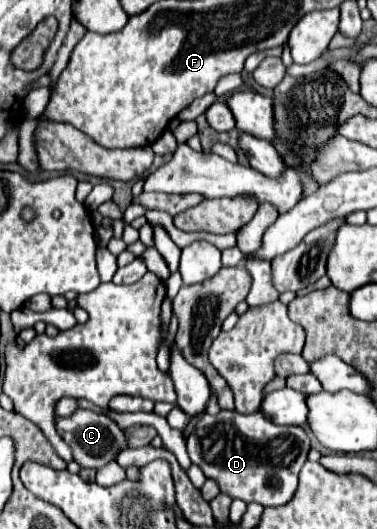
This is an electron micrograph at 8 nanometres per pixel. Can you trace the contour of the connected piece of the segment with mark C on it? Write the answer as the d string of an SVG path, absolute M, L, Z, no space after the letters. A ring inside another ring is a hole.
M78 408L72 416L66 418L56 418L56 430L62 436L62 440L72 448L74 462L78 462L82 468L100 468L114 460L114 456L126 448L126 438L124 432L104 414L92 412L92 410L82 410Z

